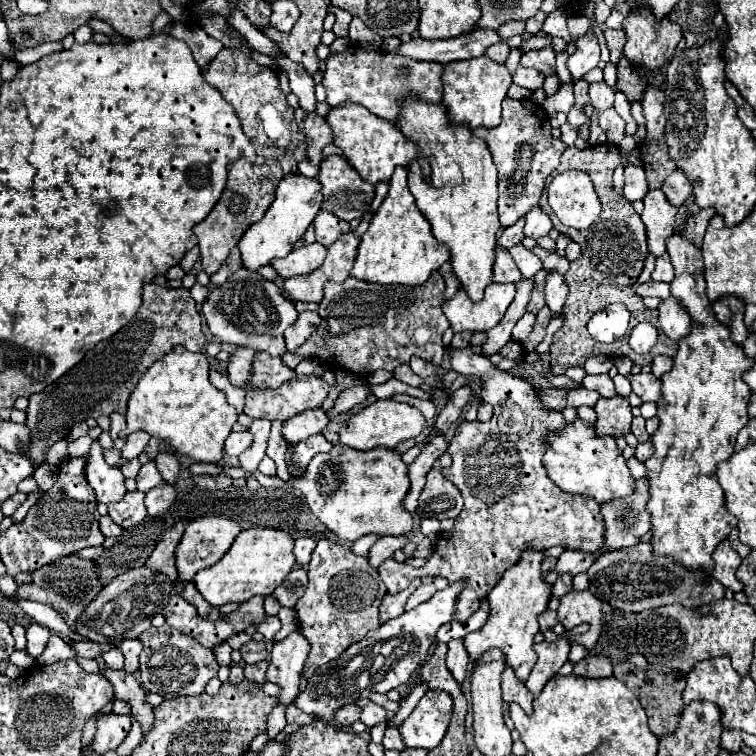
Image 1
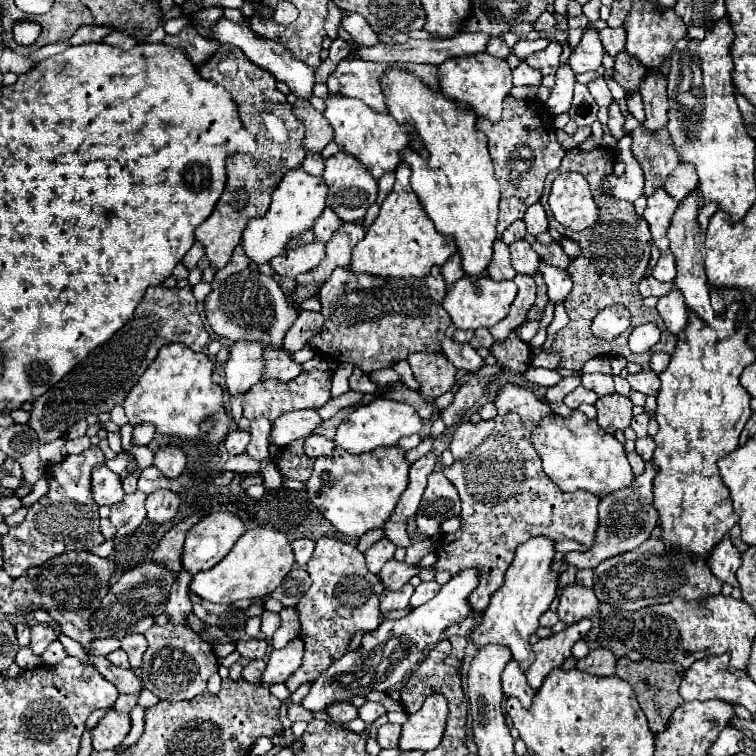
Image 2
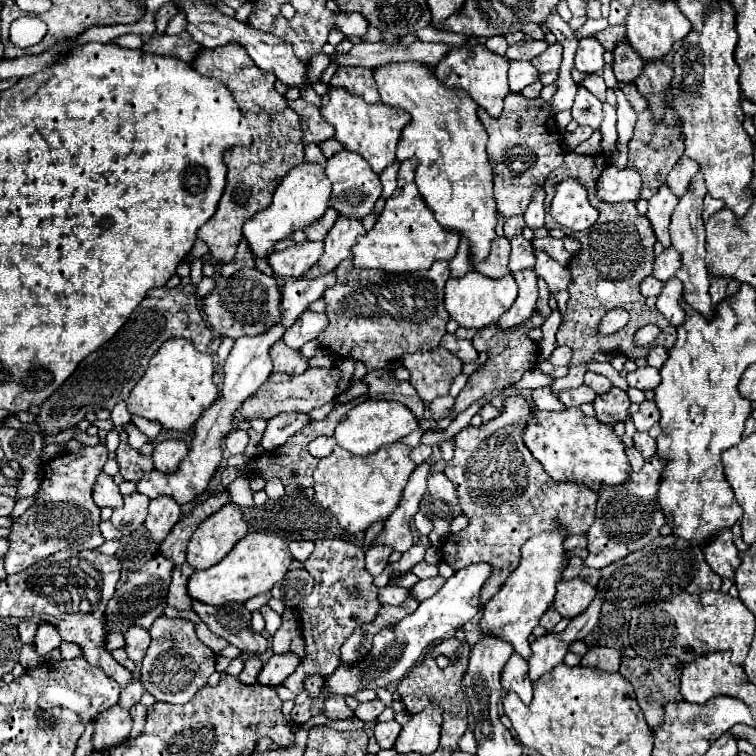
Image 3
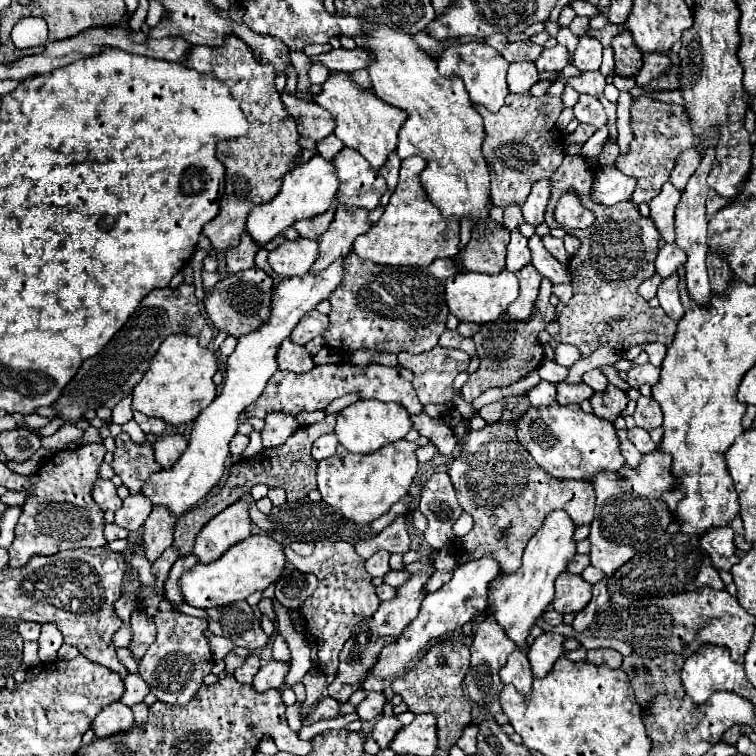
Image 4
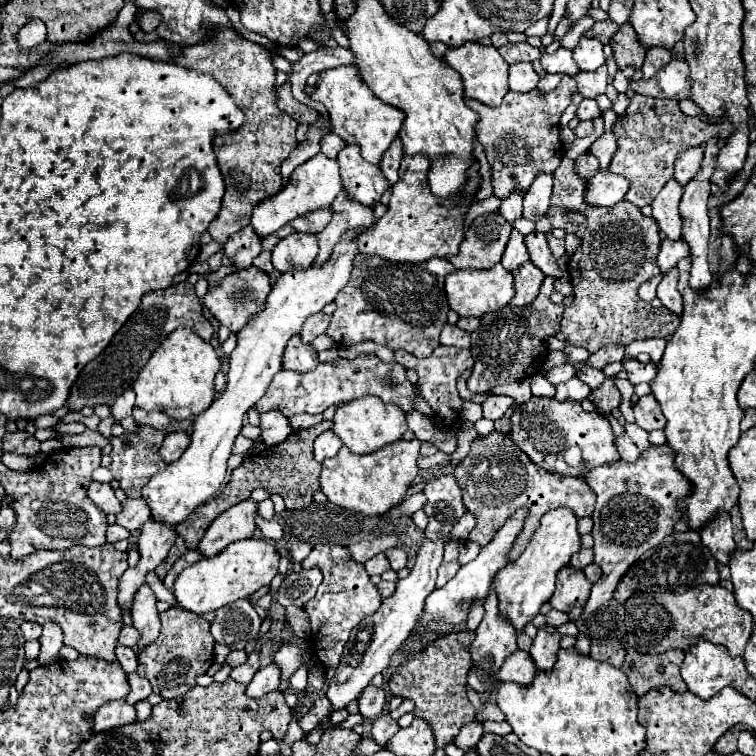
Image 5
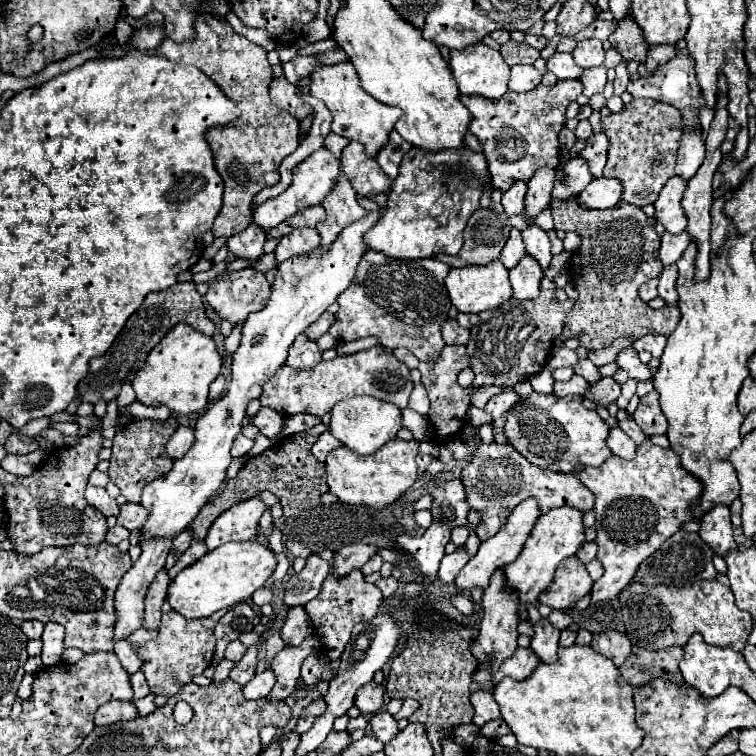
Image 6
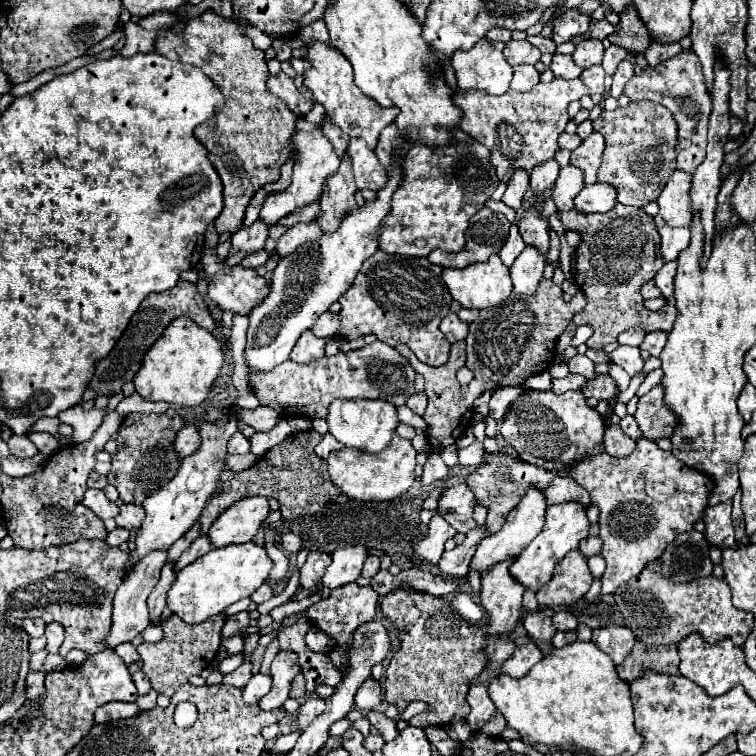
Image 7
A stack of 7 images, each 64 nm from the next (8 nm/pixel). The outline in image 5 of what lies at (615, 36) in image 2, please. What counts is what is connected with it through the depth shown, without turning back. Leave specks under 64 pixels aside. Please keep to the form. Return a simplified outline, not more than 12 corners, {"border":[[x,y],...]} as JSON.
{"border":[[612,20],[594,22],[594,26],[584,32],[584,36],[598,38],[608,44],[612,34],[620,26]]}

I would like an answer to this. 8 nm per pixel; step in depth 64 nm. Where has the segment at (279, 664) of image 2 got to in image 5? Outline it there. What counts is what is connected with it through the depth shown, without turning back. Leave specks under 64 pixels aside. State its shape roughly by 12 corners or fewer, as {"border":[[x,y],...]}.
{"border":[[272,662],[254,674],[246,692],[272,692],[280,670]]}

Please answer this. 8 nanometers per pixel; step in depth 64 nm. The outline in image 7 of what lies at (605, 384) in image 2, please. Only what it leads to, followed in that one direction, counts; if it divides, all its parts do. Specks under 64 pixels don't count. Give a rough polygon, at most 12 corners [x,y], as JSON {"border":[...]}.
{"border":[[584,354],[568,360],[570,372],[584,378],[596,376],[594,362]]}

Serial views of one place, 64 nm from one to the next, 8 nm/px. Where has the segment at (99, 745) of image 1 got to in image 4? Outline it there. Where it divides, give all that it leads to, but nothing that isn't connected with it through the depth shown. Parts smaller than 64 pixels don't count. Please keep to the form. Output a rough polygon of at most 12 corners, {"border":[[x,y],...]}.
{"border":[[122,702],[104,706],[92,722],[96,738],[126,732],[134,714]]}

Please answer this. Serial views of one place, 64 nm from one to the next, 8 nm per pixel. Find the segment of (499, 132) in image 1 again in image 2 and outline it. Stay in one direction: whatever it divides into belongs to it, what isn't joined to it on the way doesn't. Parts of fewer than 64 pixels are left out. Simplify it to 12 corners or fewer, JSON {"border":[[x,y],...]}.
{"border":[[538,100],[478,116],[500,182],[498,232],[524,218],[566,150]]}

